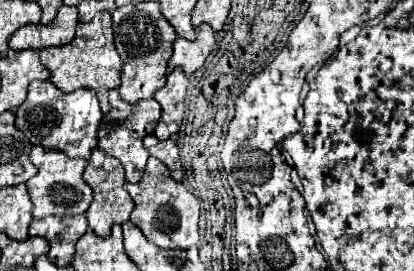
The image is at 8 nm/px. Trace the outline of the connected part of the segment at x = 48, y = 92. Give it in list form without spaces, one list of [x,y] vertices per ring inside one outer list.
[[[32,81],[26,101],[16,109],[16,127],[28,137],[32,145],[44,149],[60,149],[68,157],[88,159],[98,145],[98,127],[102,123],[98,97],[92,89],[78,89],[62,93],[52,81]]]

